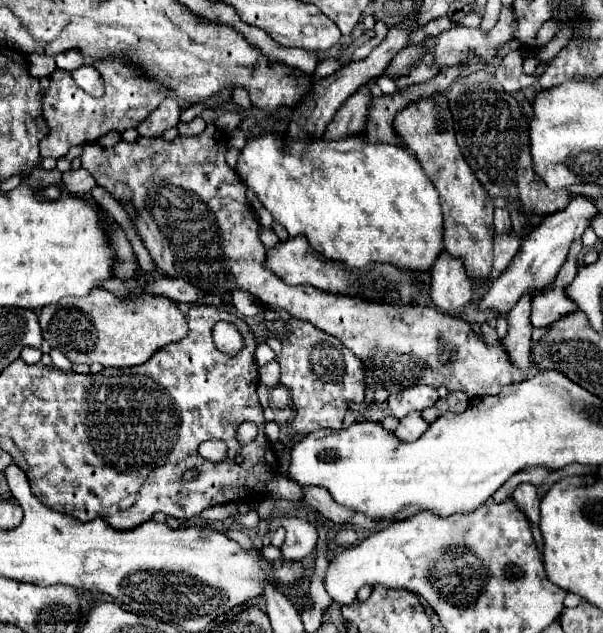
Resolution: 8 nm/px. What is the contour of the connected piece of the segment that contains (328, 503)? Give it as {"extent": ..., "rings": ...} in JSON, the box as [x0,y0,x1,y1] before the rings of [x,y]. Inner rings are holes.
{"extent":[303,486,355,524],"rings":[[[307,486],[303,488],[305,492],[305,504],[309,508],[313,508],[317,514],[325,516],[327,520],[335,522],[335,524],[349,524],[355,512],[349,512],[349,508],[341,508],[339,504],[335,504],[335,500],[329,496],[329,492],[325,488],[319,486]]]}

